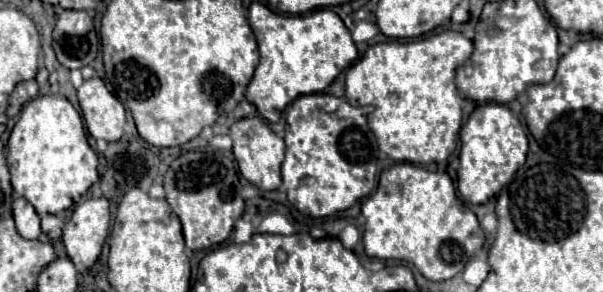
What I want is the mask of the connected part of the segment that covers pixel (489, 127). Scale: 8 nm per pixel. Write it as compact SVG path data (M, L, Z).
M478 105L460 131L460 147L456 188L459 198L472 205L485 204L490 197L507 187L524 165L529 149L526 129L507 105Z

